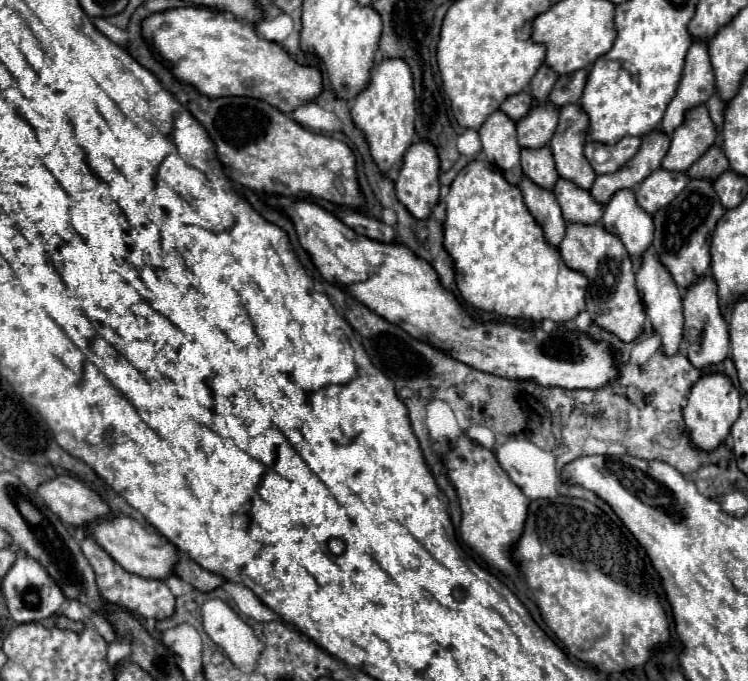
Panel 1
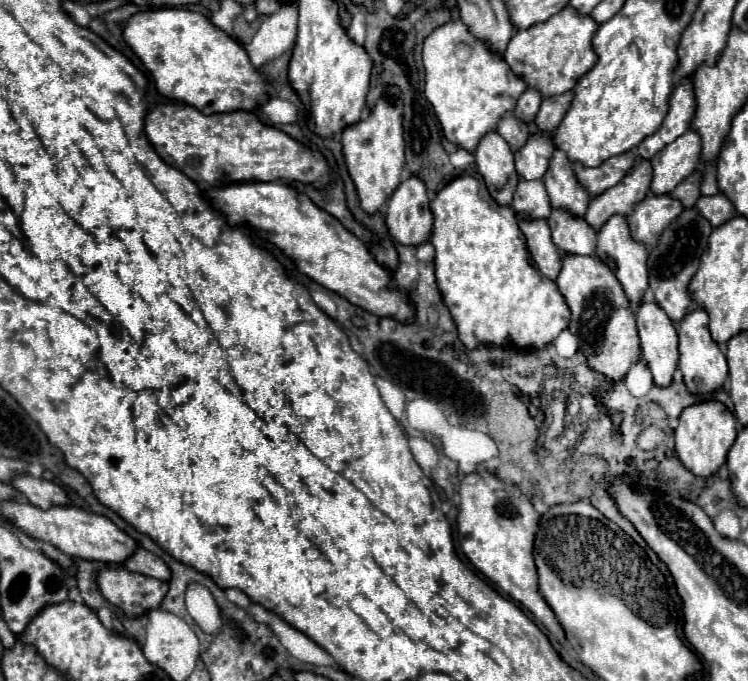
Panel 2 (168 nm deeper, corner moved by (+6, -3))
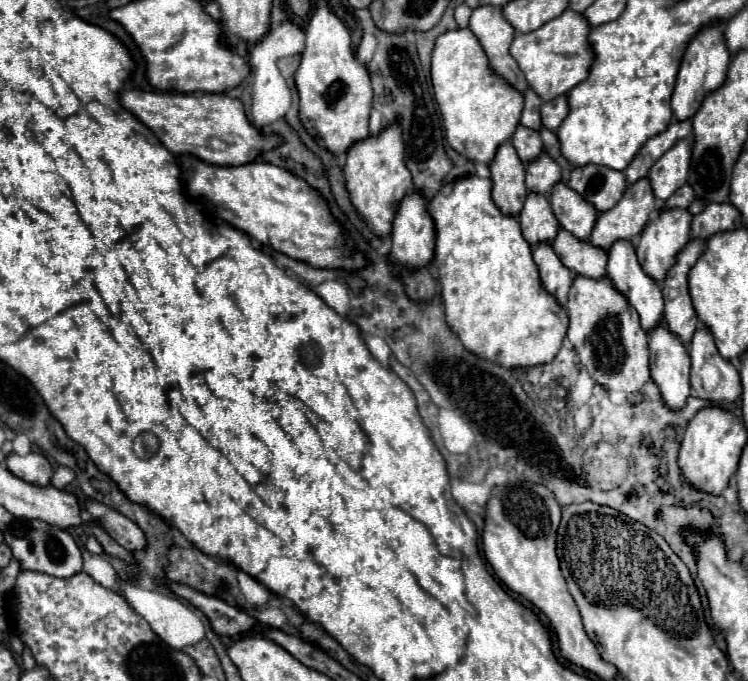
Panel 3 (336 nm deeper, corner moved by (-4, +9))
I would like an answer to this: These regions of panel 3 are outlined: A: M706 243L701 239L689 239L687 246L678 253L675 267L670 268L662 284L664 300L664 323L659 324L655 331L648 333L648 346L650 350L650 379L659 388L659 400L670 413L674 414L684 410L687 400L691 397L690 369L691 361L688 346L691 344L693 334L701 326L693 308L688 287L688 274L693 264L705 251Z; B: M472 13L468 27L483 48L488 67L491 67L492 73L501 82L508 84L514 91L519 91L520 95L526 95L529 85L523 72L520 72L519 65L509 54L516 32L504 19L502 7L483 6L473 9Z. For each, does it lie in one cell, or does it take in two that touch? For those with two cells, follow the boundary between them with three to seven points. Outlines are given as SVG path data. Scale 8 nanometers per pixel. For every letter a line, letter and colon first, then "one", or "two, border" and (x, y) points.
A: two, border (664, 322), (664, 325), (687, 347)
B: one

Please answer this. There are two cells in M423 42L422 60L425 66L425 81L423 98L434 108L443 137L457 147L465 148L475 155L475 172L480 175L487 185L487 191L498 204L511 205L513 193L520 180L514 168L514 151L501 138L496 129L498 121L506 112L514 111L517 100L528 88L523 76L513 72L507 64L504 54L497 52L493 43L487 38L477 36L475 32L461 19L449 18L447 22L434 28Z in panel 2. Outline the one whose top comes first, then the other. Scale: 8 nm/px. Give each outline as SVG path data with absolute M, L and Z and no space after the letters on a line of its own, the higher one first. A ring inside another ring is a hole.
M461 17L449 18L435 27L424 41L425 92L422 96L434 108L443 137L474 153L481 138L496 131L498 121L506 112L514 111L528 84L523 76L513 72L504 54L497 52L489 39L471 31Z
M497 131L491 132L481 138L479 145L475 148L475 172L480 175L487 185L487 191L498 204L511 205L513 193L520 180L517 170L514 168L514 151L509 144L501 138Z

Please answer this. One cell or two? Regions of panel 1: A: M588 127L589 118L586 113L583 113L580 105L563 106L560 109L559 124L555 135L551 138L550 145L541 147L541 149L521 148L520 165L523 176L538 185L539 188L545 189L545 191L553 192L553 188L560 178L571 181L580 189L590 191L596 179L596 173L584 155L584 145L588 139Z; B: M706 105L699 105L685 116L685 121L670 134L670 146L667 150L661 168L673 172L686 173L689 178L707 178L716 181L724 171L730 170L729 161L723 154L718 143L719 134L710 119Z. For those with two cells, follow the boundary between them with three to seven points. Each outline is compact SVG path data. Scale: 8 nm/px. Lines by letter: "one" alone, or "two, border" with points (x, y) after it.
A: two, border (548, 145), (554, 160), (556, 173), (560, 177)
B: two, border (717, 143), (714, 143), (686, 172)

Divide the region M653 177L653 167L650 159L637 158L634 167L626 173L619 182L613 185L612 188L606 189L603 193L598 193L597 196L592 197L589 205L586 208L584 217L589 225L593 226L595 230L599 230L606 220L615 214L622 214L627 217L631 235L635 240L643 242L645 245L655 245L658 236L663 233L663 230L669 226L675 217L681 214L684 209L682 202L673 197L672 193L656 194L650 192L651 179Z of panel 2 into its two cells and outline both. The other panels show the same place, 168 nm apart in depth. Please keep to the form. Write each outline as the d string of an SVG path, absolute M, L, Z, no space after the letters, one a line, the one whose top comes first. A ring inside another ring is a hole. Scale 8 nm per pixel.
M637 158L634 167L626 173L619 184L592 197L584 214L585 220L595 230L599 230L601 225L615 214L628 216L635 203L642 200L650 191L652 177L653 167L650 159Z
M647 192L626 216L632 237L645 245L655 245L658 236L681 214L682 209L682 202L672 193Z

